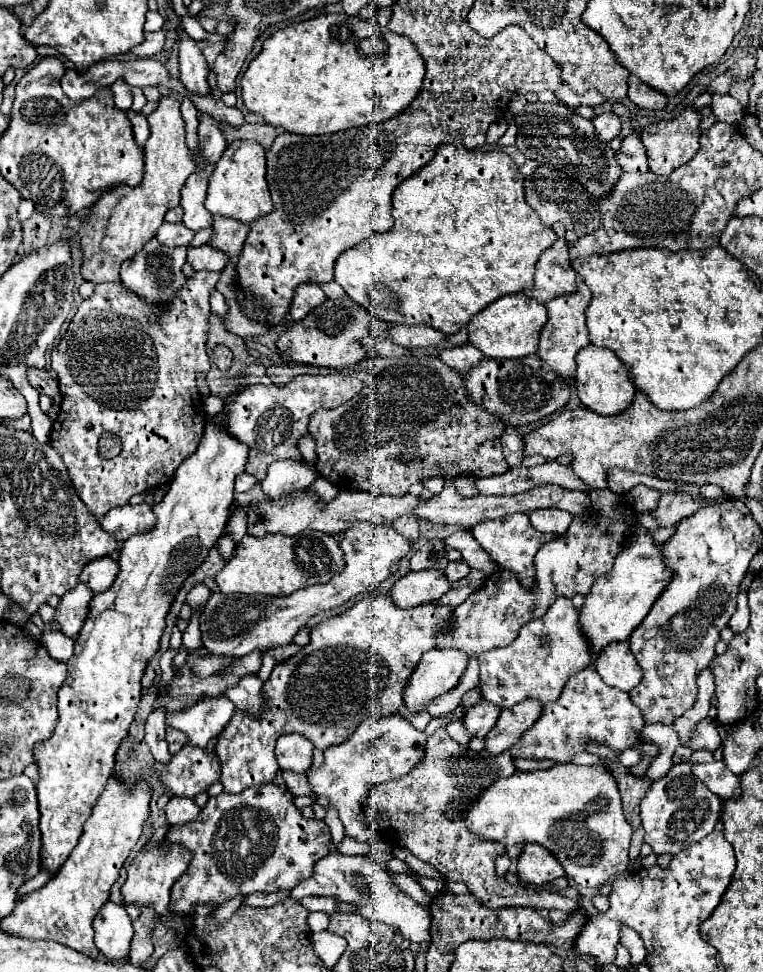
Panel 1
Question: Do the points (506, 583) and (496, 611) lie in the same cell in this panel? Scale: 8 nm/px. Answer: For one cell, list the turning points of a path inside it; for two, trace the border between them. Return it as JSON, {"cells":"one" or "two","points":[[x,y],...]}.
{"cells":"one","points":[[507,598]]}

